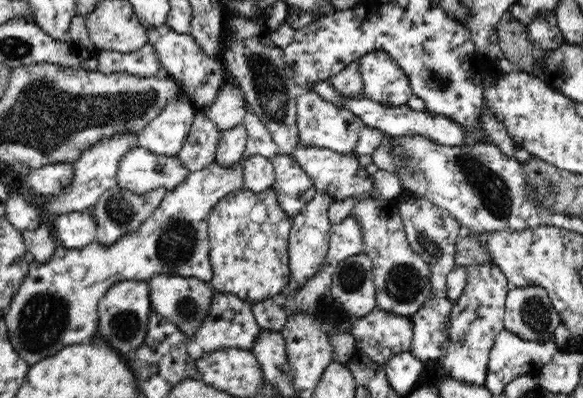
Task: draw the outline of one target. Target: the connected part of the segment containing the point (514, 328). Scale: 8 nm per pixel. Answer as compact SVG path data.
M538 285L511 287L505 300L503 328L522 340L552 340L560 315L544 288Z

